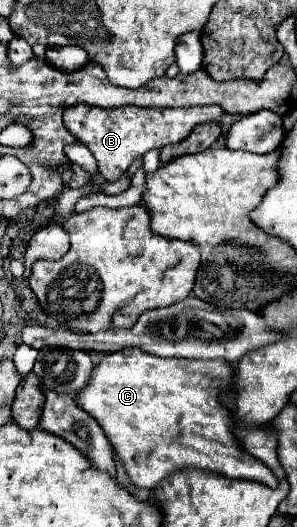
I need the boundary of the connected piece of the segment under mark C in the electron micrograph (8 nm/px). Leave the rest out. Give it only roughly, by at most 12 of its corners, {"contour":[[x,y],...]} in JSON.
{"contour":[[104,356],[74,400],[136,488],[184,468],[274,488],[218,402],[224,360]]}

